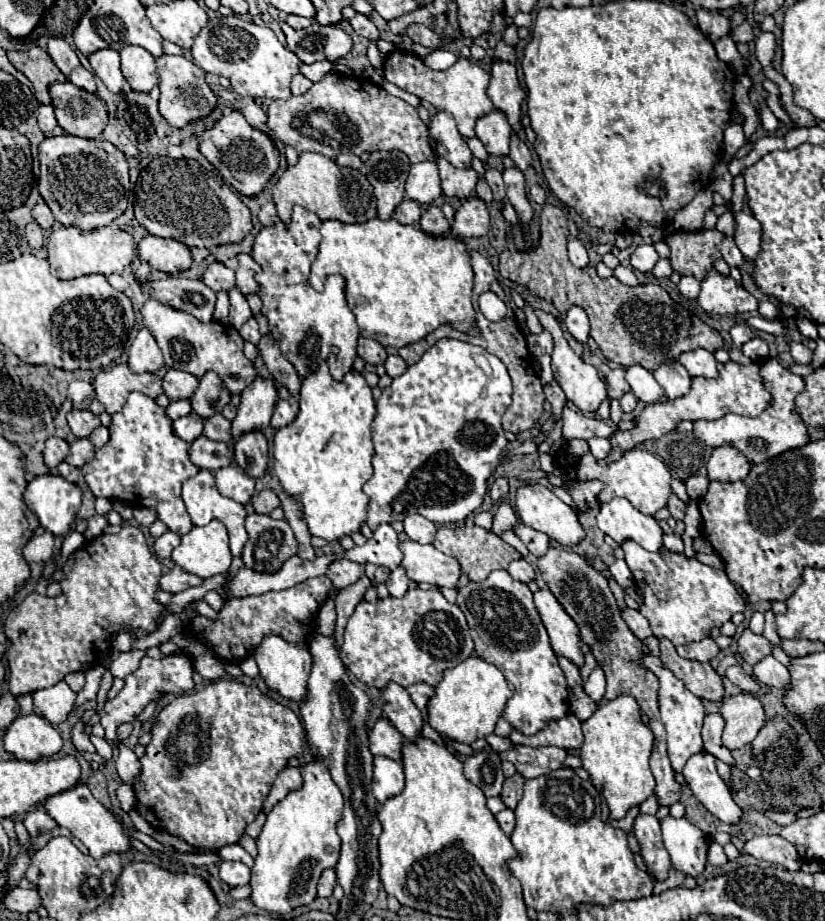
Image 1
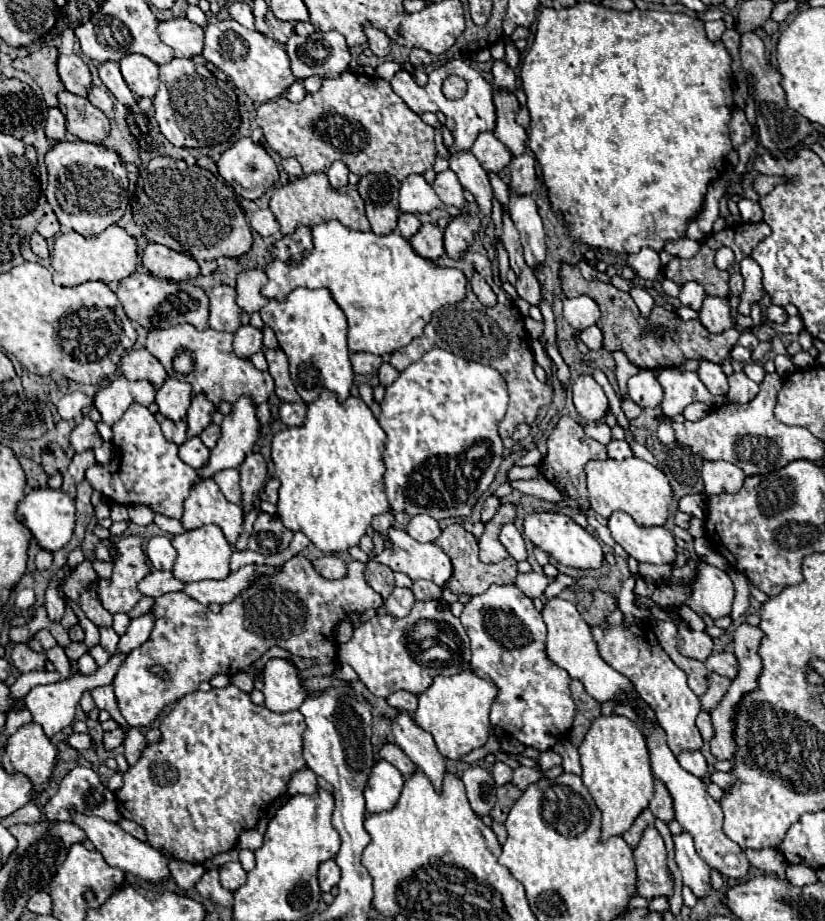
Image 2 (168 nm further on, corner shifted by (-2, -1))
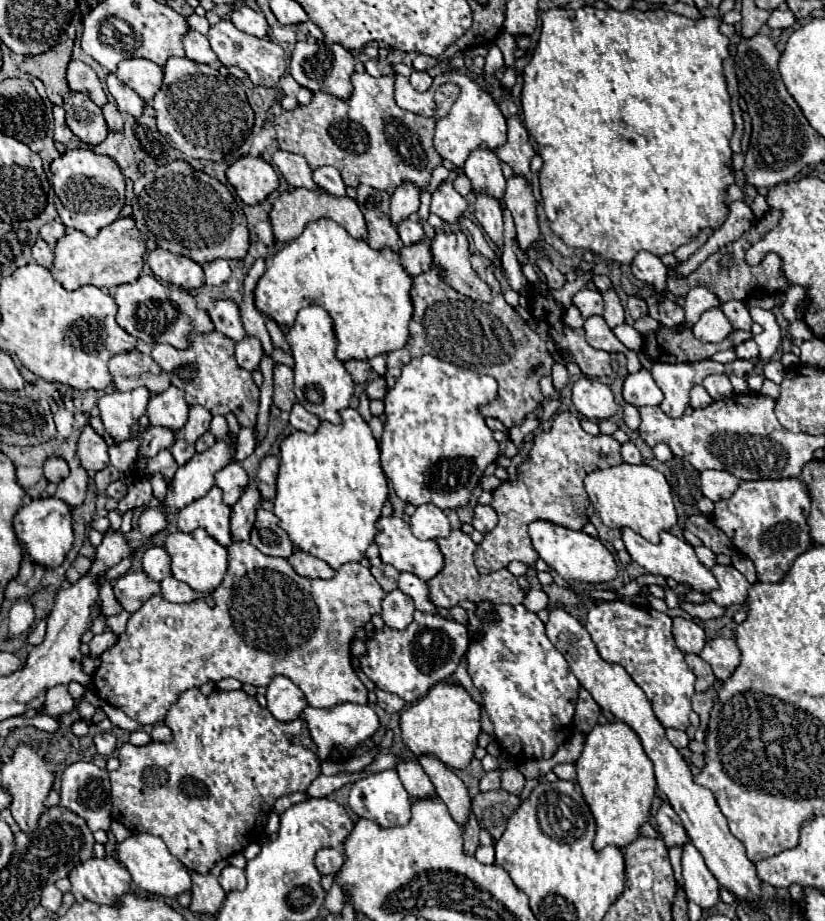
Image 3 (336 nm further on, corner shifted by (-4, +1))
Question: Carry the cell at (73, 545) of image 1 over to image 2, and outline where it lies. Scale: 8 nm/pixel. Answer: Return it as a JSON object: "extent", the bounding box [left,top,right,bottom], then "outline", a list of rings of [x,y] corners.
{"extent":[65,597,99,649],"outline":[[[67,597],[67,599],[65,599],[65,603],[67,603],[67,605],[75,611],[75,615],[79,617],[79,625],[81,625],[81,627],[83,627],[83,631],[85,631],[85,641],[83,641],[83,643],[91,649],[93,645],[97,645],[97,643],[99,643],[99,627],[97,627],[97,625],[93,625],[93,623],[87,619],[87,615],[83,613],[83,609],[81,609],[73,599],[69,599],[69,597]]]}

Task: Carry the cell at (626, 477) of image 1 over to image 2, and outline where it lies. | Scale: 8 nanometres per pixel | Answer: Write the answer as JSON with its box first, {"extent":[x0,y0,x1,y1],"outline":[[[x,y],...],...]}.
{"extent":[585,457,673,525],"outline":[[[627,457],[621,461],[589,461],[585,465],[585,473],[589,503],[597,515],[607,519],[613,511],[627,511],[639,525],[665,525],[673,493],[663,471],[659,471],[651,463],[639,457]]]}

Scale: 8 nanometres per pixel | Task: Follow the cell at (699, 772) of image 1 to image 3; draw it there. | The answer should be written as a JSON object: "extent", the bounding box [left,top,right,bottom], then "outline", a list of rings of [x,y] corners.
{"extent":[665,729,689,749],"outline":[[[665,729],[665,735],[667,739],[673,743],[673,747],[677,749],[685,749],[687,743],[689,743],[689,737],[685,731],[679,731],[679,729]]]}

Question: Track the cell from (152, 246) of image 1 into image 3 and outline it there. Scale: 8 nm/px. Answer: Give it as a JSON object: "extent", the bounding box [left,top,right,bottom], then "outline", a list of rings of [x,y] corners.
{"extent":[147,247,205,289],"outline":[[[157,247],[149,253],[147,263],[155,277],[159,277],[175,287],[197,289],[205,283],[203,269],[195,261],[181,257],[181,255],[173,255],[161,247]]]}

